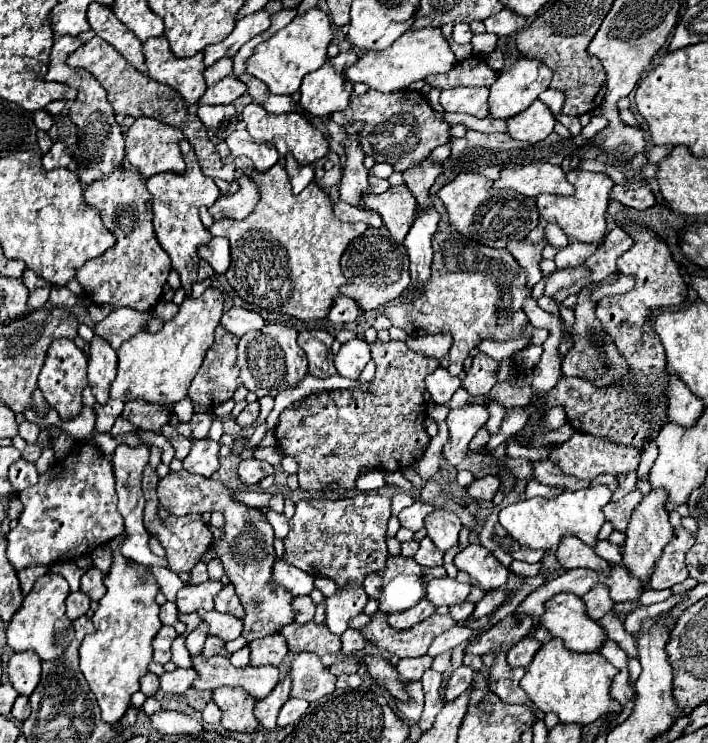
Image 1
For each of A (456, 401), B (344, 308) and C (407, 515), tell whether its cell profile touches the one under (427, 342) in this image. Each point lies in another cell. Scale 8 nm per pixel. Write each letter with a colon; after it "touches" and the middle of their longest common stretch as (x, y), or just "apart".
A: apart
B: apart
C: apart

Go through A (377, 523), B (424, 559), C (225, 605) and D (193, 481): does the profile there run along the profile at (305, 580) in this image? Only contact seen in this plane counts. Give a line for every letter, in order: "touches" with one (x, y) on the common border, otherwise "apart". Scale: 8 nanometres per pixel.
A: touches (297, 568)
B: apart
C: apart
D: touches (278, 585)

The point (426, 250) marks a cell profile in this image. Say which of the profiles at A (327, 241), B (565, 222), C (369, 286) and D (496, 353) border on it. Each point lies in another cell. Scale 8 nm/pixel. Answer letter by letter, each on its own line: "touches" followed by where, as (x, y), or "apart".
A: apart
B: apart
C: touches (408, 262)
D: apart

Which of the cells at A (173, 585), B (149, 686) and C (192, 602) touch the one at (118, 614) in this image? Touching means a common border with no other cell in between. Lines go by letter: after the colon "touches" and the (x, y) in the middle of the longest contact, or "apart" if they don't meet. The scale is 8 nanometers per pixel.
A: touches (154, 578)
B: touches (140, 679)
C: apart

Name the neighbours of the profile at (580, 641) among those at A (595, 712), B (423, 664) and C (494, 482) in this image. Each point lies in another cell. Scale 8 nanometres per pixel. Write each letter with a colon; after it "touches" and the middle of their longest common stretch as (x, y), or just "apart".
A: touches (573, 650)
B: apart
C: apart

